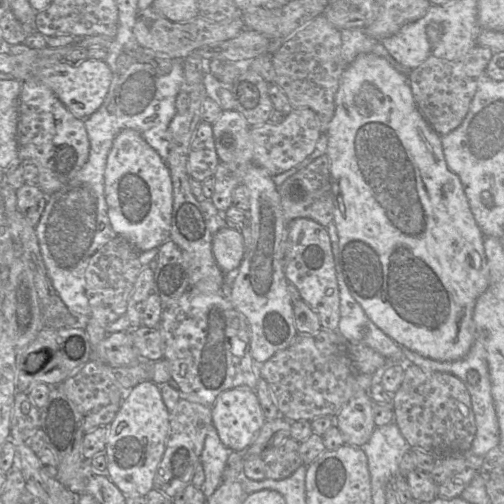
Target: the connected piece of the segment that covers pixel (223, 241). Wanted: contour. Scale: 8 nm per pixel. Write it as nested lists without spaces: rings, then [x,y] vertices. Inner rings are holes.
[[[220,229],[212,238],[212,253],[224,273],[234,273],[240,266],[246,248],[240,231]]]

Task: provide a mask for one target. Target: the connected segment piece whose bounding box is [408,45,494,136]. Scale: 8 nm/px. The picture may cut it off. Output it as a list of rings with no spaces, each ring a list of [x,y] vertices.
[[[476,45],[455,60],[430,56],[418,67],[409,71],[408,80],[414,100],[432,129],[444,136],[459,127],[466,117],[480,77],[485,74],[493,55],[489,47]]]

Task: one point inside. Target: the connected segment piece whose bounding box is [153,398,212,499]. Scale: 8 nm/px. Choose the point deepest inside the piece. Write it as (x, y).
(189, 421)

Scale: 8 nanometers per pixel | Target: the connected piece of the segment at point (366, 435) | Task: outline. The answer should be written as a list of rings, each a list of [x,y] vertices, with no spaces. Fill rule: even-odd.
[[[369,392],[356,395],[335,416],[335,424],[341,431],[344,444],[362,446],[368,442],[376,428],[373,404]]]

